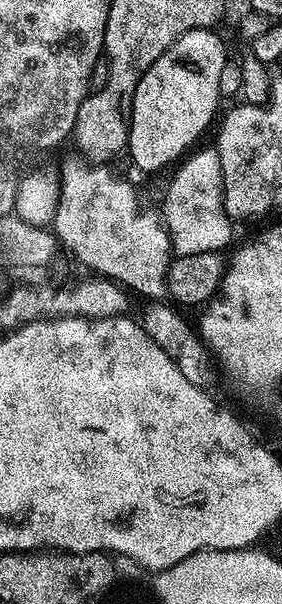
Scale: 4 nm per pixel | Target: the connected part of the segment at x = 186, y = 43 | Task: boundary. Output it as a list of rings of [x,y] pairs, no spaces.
[[[203,29],[179,35],[178,40],[149,67],[144,77],[140,77],[140,85],[136,85],[136,97],[132,101],[128,144],[128,155],[134,158],[140,170],[162,171],[169,163],[177,164],[198,143],[197,139],[209,129],[210,122],[211,127],[215,122],[220,104],[220,69],[224,69],[228,62],[226,47],[216,32],[214,29]]]

